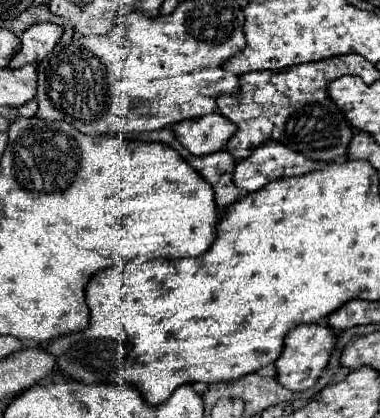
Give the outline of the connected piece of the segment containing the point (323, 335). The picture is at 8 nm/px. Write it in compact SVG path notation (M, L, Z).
M301 324L301 326L295 326L293 330L289 330L281 358L275 362L279 384L289 388L289 390L295 390L295 392L315 386L317 378L321 376L321 370L329 362L329 356L335 348L335 342L337 342L335 332L323 324Z

